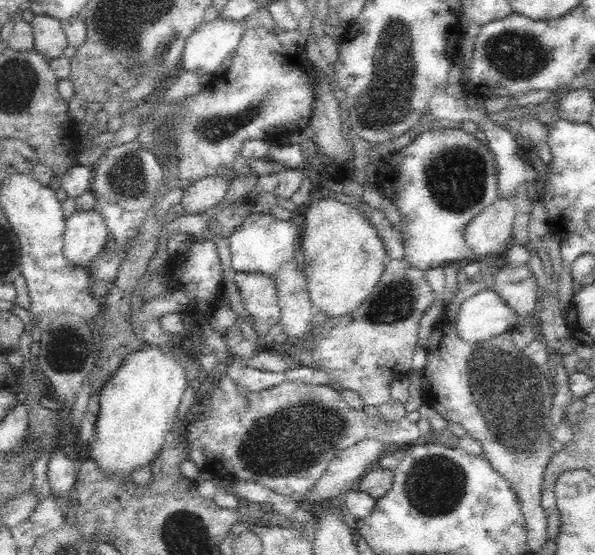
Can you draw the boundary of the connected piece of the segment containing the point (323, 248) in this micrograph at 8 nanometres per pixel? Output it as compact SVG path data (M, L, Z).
M325 193L319 195L319 201L305 211L301 247L305 253L303 267L311 305L317 313L325 313L329 319L357 311L365 299L373 295L385 265L391 261L377 229L369 223L369 219L357 207L329 199Z

